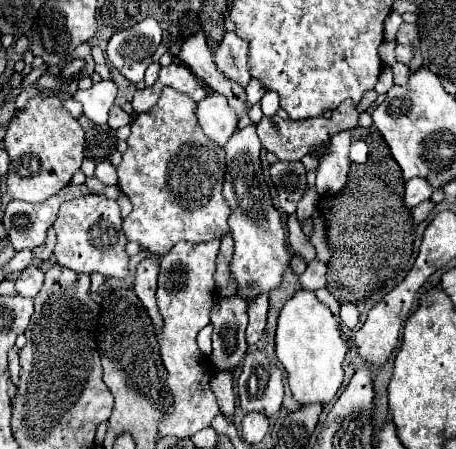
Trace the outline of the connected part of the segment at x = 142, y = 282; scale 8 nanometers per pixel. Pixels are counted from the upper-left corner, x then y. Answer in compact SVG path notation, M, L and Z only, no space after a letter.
M146 258L138 264L136 276L134 276L134 292L140 298L146 312L150 314L156 332L160 332L160 328L162 328L162 320L160 320L160 312L156 308L156 296L154 296L156 294L158 266L160 266L160 262L156 258Z

